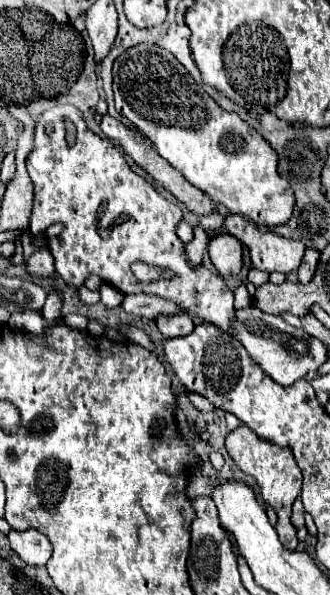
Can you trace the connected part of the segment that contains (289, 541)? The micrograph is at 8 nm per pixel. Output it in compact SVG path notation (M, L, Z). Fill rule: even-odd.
M239 425L235 431L231 431L227 435L225 447L227 447L229 457L235 461L235 465L243 473L251 475L257 481L259 491L261 491L261 499L277 511L279 521L277 521L275 529L279 533L281 543L289 551L295 551L299 541L297 535L295 535L295 527L291 527L291 523L289 523L289 515L291 515L291 505L293 505L295 497L301 493L301 471L297 469L297 463L295 463L293 455L287 449L277 447L275 443L269 443L265 439L257 439L257 433L251 431L245 425Z

